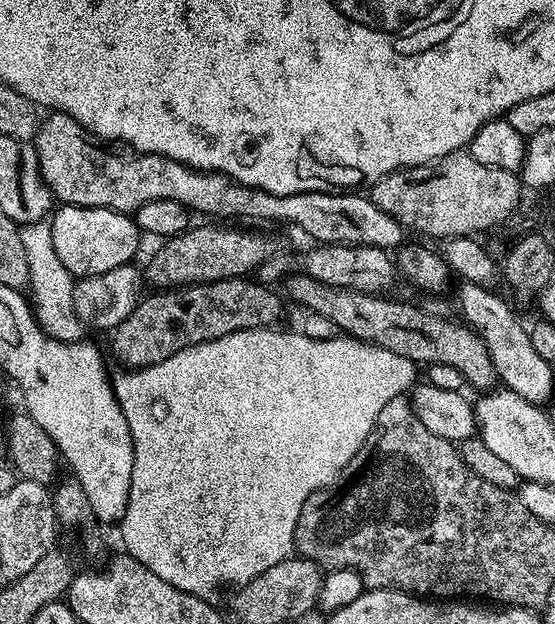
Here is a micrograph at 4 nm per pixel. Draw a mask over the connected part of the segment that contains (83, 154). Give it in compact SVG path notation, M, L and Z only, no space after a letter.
M49 111L41 119L34 143L40 174L60 204L109 208L132 214L146 206L146 202L173 200L182 202L182 206L193 213L205 212L208 218L250 216L254 220L293 224L301 228L312 242L320 244L369 244L375 248L396 250L405 243L406 229L390 218L390 214L378 210L367 195L352 190L329 190L279 196L261 188L247 188L221 172L201 172L174 158L139 152L129 144L117 143L116 152L111 152L105 141L89 134L65 112Z

